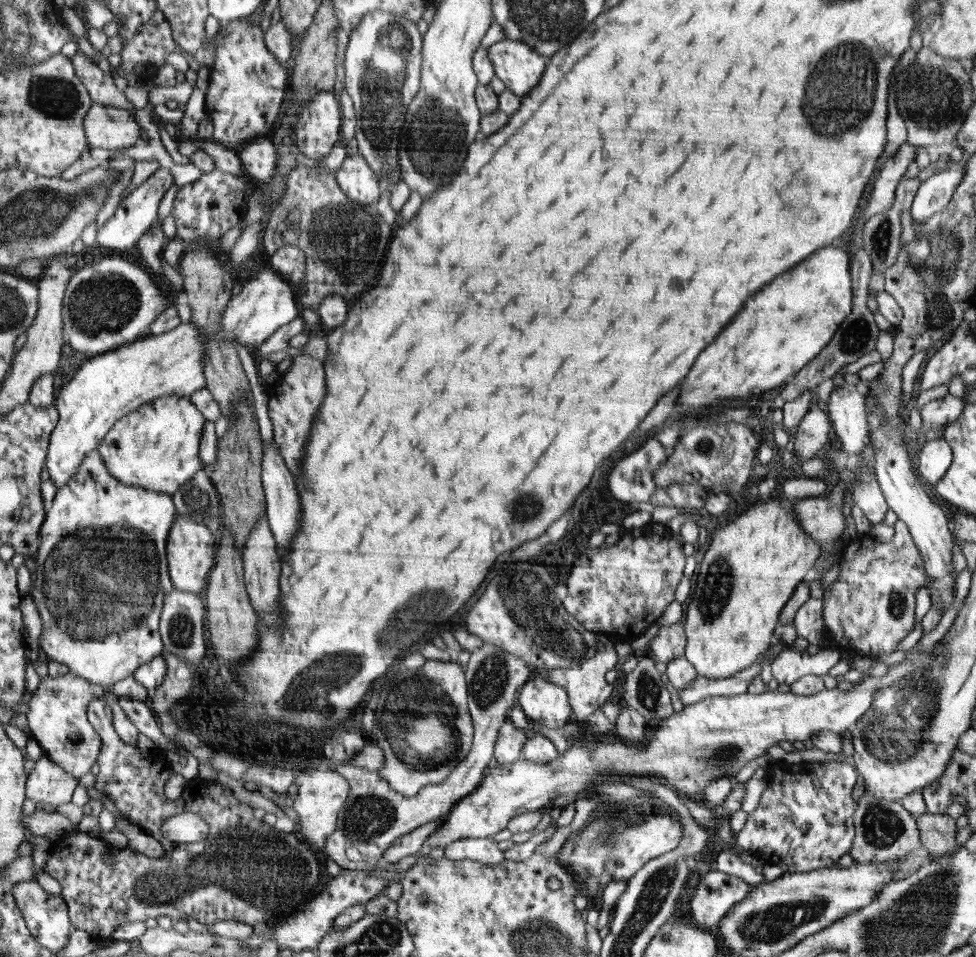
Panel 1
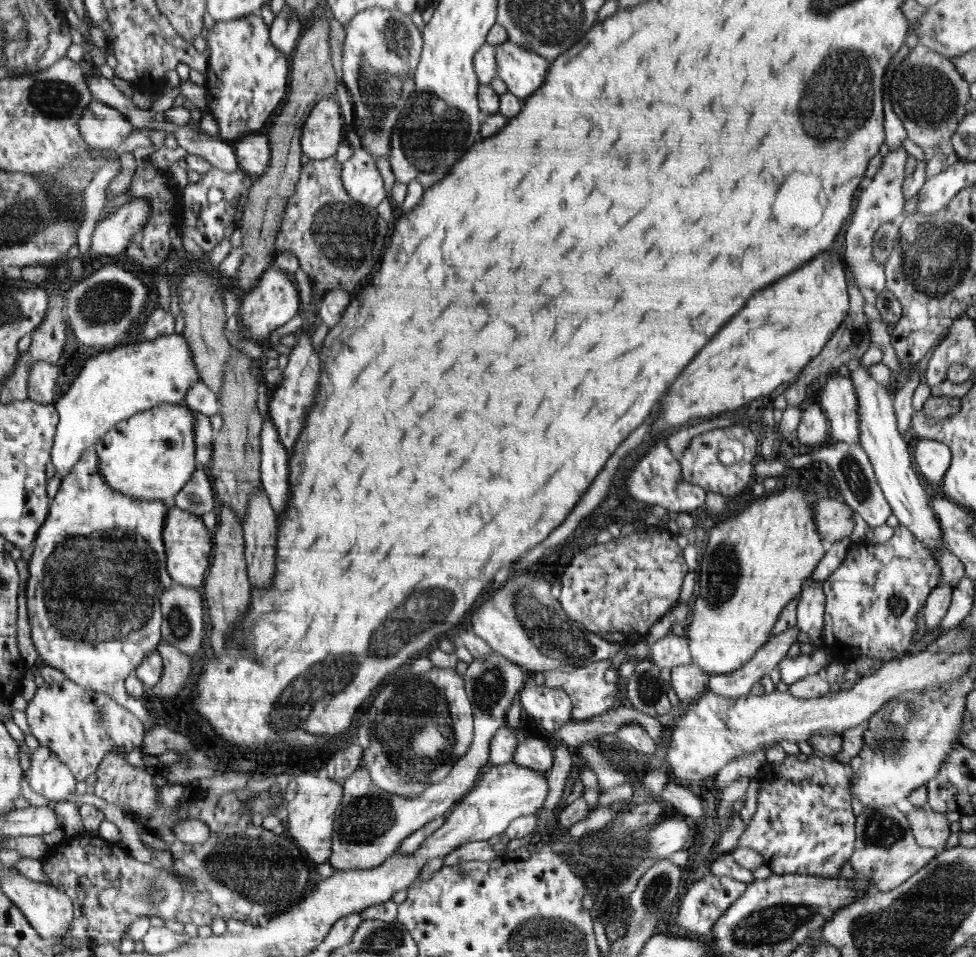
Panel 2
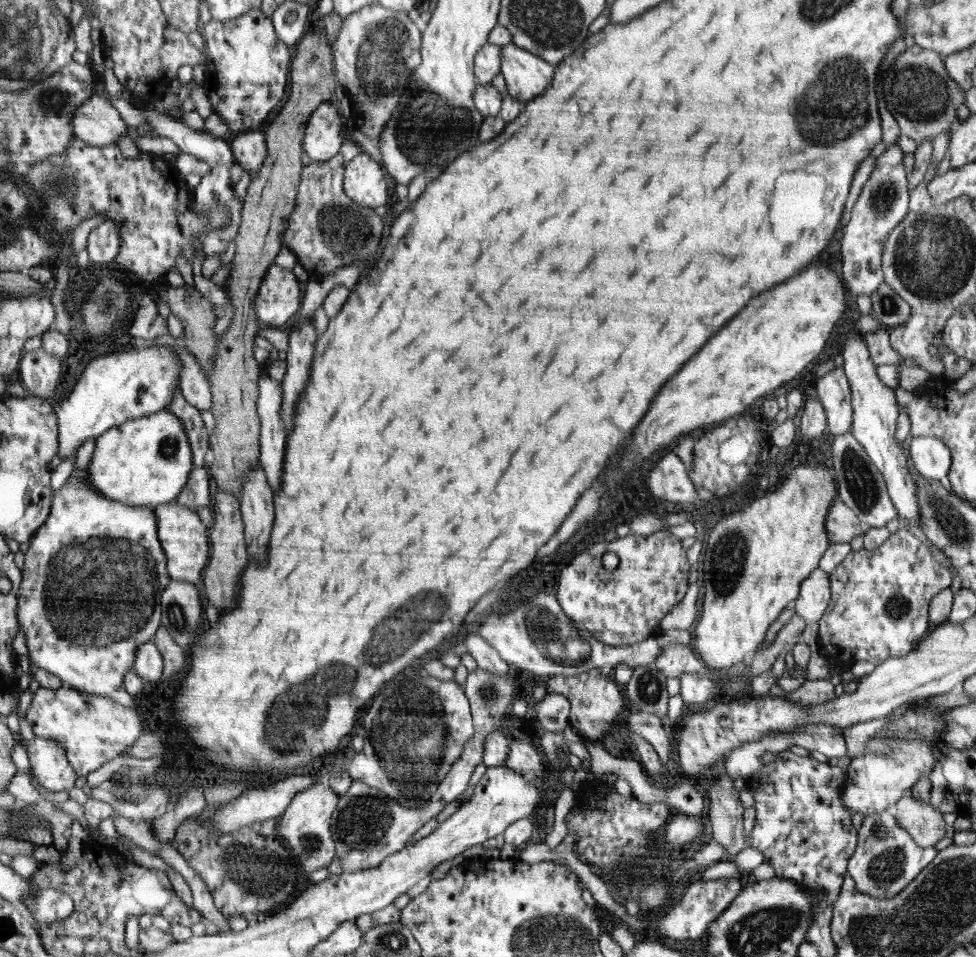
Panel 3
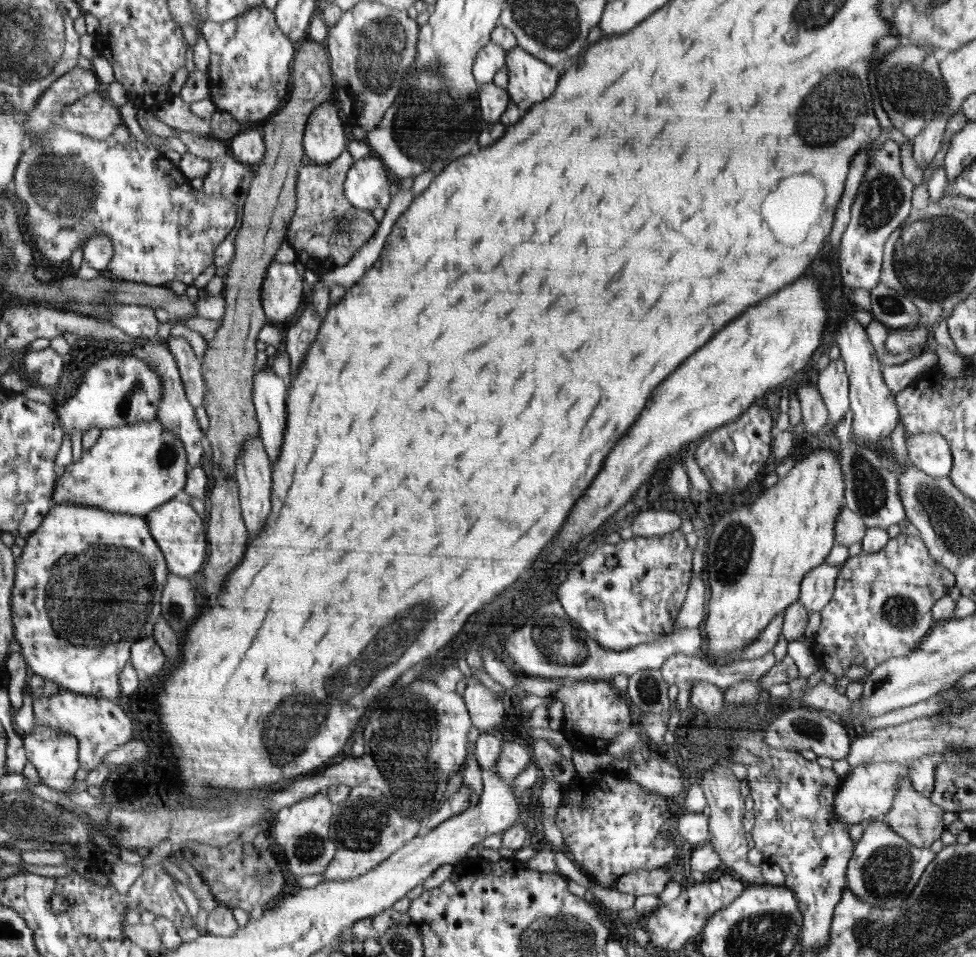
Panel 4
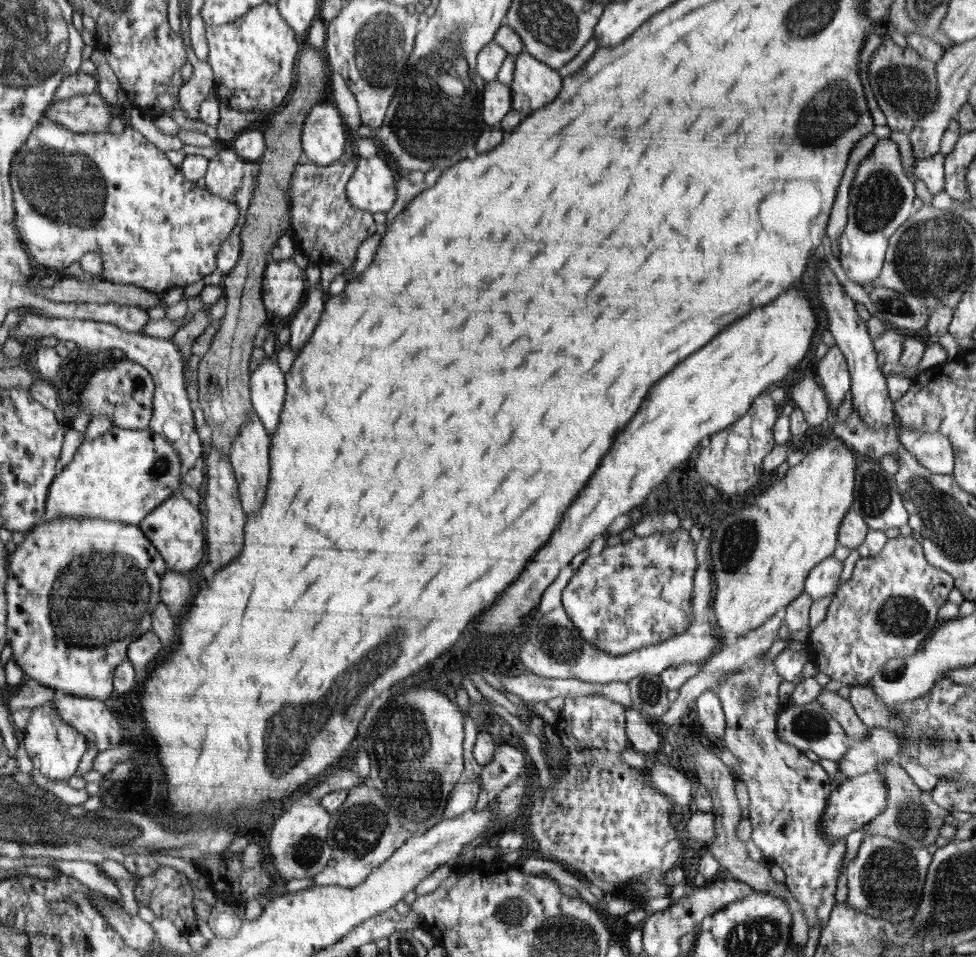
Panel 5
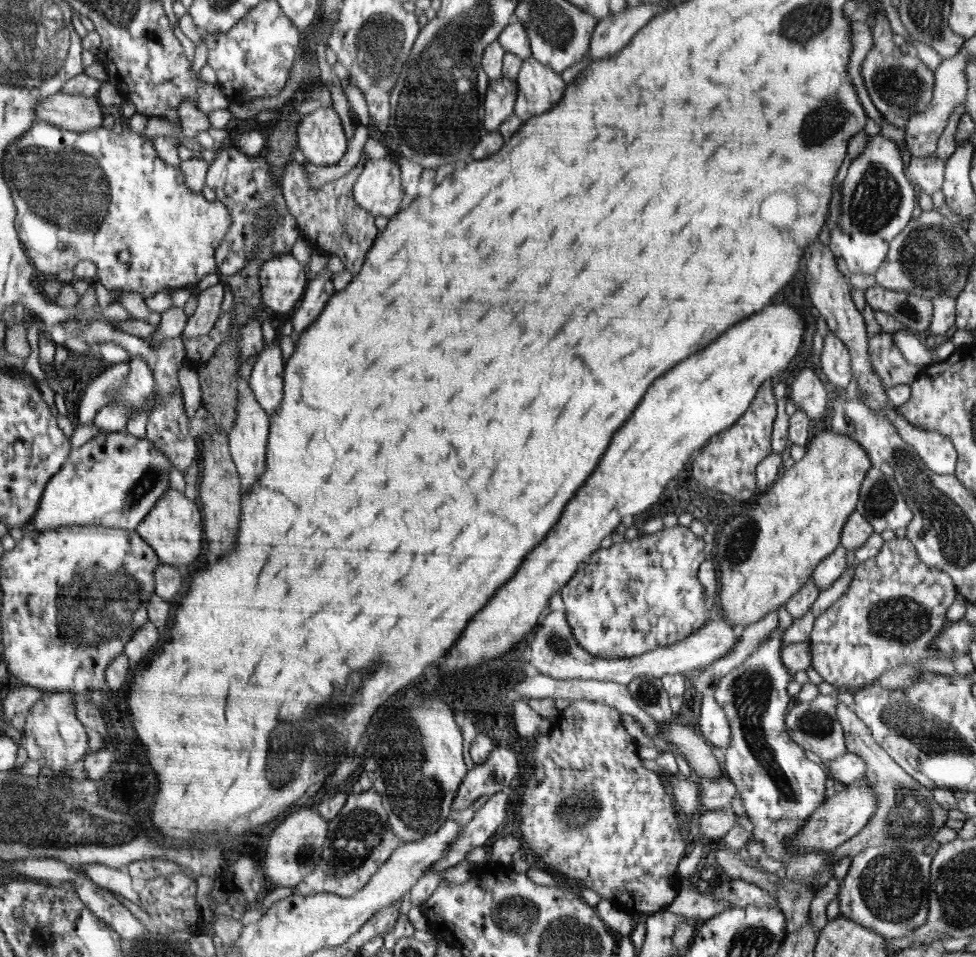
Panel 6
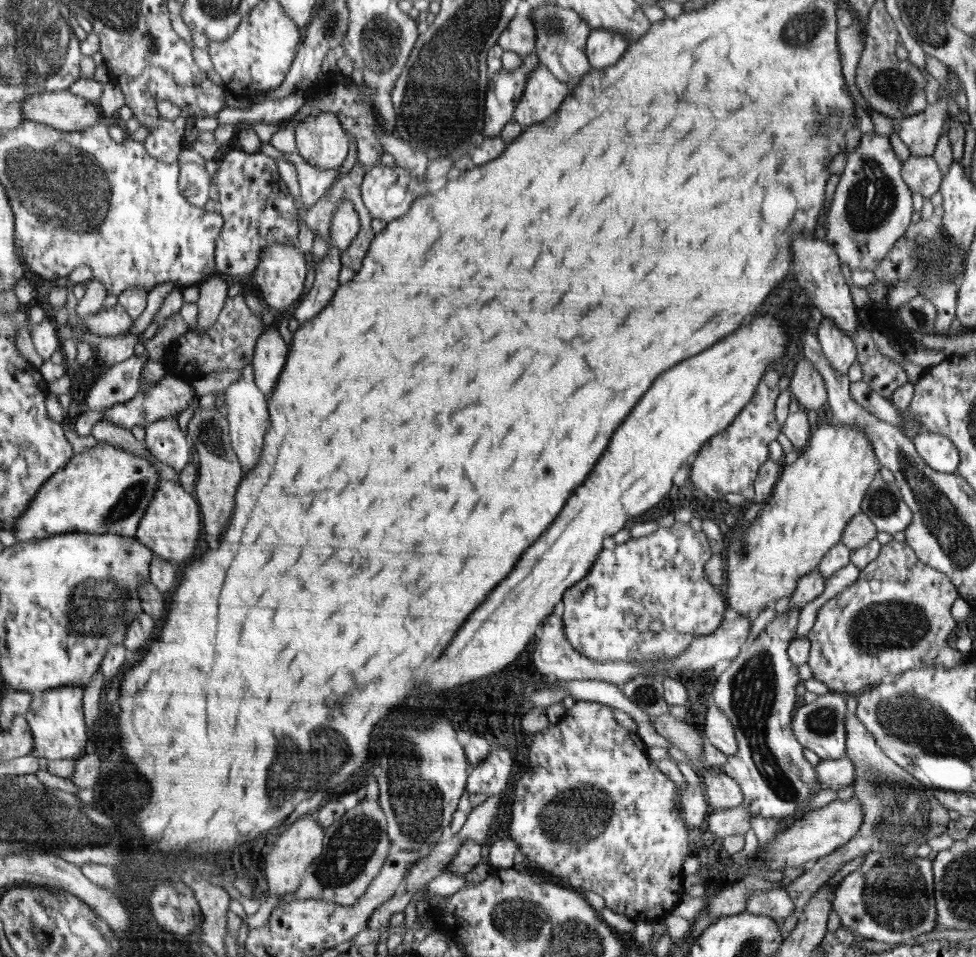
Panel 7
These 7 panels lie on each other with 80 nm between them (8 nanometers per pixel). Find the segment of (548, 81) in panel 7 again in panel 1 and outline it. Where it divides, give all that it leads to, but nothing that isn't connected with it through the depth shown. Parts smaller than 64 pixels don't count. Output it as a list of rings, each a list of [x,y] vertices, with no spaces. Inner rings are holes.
[[[499,40],[487,47],[487,55],[495,75],[519,97],[537,87],[547,67],[541,53],[522,40]]]

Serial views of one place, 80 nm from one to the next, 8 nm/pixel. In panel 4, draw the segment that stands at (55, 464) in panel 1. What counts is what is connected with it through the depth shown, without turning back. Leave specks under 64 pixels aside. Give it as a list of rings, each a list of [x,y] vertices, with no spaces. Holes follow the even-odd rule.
[[[127,353],[107,356],[95,362],[84,373],[78,390],[66,403],[58,406],[66,435],[90,429],[105,429],[150,422],[157,419],[157,410],[164,394],[161,376],[143,359]]]

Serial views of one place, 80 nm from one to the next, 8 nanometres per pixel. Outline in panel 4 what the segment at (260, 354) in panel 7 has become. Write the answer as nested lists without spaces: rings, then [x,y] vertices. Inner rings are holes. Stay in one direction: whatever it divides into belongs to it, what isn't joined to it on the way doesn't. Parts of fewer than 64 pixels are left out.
[[[268,364],[263,370],[261,370],[256,378],[254,379],[254,404],[256,405],[256,413],[257,413],[257,420],[260,422],[260,438],[262,438],[262,441],[265,442],[265,446],[266,446],[266,453],[269,454],[269,460],[272,463],[271,468],[273,468],[273,463],[276,462],[276,459],[278,459],[278,455],[280,455],[280,447],[282,447],[282,439],[284,439],[284,429],[286,429],[286,414],[287,414],[287,408],[286,408],[286,403],[287,403],[287,390],[289,388],[287,388],[284,385],[284,381],[282,380],[282,378],[278,377],[275,375],[275,373],[271,370],[270,365]]]

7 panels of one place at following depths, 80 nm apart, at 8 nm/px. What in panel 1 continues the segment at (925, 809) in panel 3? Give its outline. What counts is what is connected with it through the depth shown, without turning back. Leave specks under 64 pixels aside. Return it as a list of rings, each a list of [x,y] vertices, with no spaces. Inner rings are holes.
[[[928,812],[915,817],[921,836],[921,846],[928,851],[931,859],[950,856],[960,847],[956,843],[956,819],[947,813]]]

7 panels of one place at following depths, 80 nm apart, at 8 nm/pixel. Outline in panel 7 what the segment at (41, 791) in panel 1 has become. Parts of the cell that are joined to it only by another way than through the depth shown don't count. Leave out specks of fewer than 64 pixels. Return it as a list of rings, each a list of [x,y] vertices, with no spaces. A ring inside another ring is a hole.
[[[64,686],[46,691],[36,691],[32,696],[32,703],[24,718],[28,721],[34,746],[31,754],[36,758],[52,760],[70,760],[78,757],[86,744],[86,726],[84,726],[84,710],[82,710],[83,686]]]

